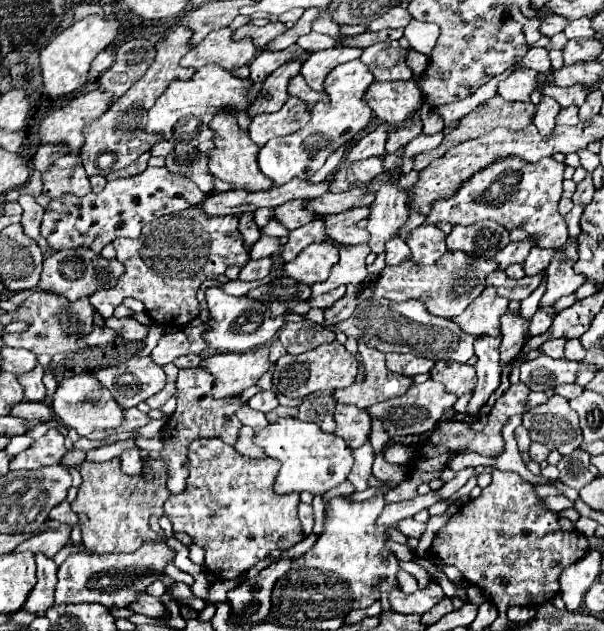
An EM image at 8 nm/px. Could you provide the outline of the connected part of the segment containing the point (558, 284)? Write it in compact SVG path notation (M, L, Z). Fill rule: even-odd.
M569 238L567 244L555 250L555 256L547 268L547 292L541 298L539 310L551 312L551 316L557 316L555 302L561 296L575 292L585 282L585 276L579 276L573 272L575 260L577 260L577 240Z

